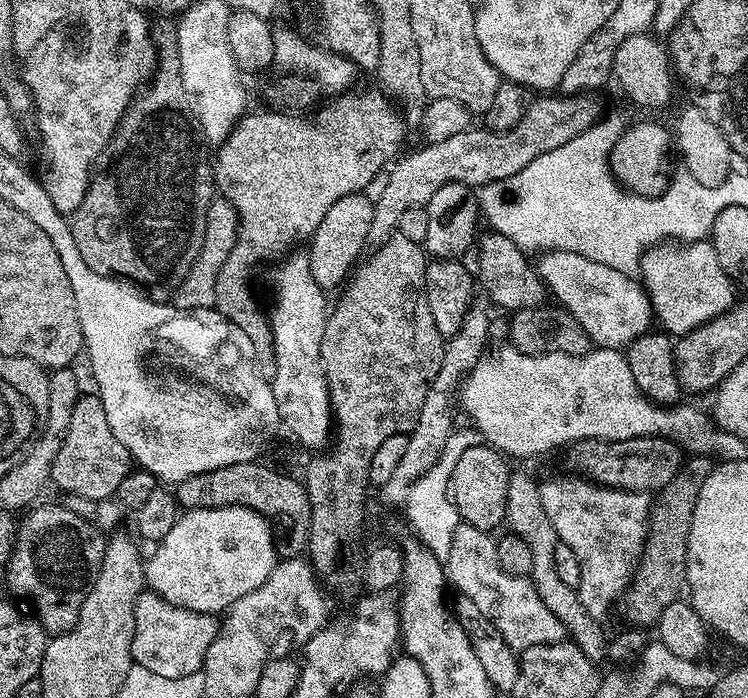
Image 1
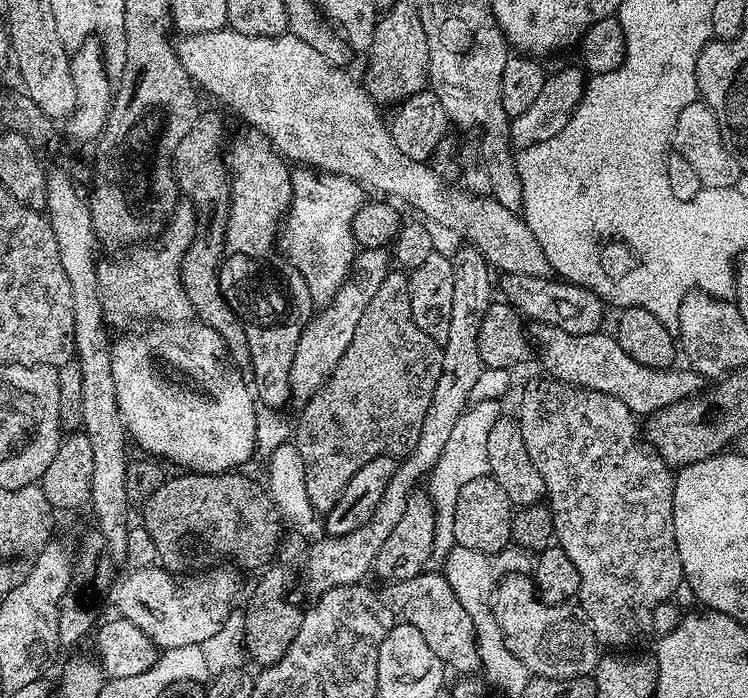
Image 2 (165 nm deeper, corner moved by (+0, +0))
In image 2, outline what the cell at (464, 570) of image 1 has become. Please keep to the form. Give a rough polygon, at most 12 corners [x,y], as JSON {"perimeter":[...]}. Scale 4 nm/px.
{"perimeter":[[531,575],[490,597],[506,646],[533,677],[591,677],[602,646],[575,603]]}

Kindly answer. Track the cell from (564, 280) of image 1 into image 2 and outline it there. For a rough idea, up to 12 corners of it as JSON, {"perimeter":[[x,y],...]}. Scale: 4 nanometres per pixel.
{"perimeter":[[291,34],[174,47],[285,161],[397,196],[497,273],[547,277],[523,218],[406,158],[363,83]]}

